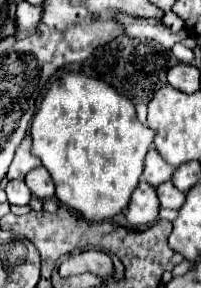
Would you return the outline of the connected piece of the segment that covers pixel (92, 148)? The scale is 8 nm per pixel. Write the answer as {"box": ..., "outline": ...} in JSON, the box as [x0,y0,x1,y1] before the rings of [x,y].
{"box":[31,73,155,221],"outline":[[[63,73],[57,81],[49,85],[41,109],[35,113],[31,121],[31,153],[41,159],[43,167],[51,173],[57,199],[79,211],[89,221],[103,221],[121,213],[139,183],[143,173],[145,155],[153,143],[155,133],[137,119],[135,105],[125,95],[117,93],[109,83],[87,77],[85,73]]]}

